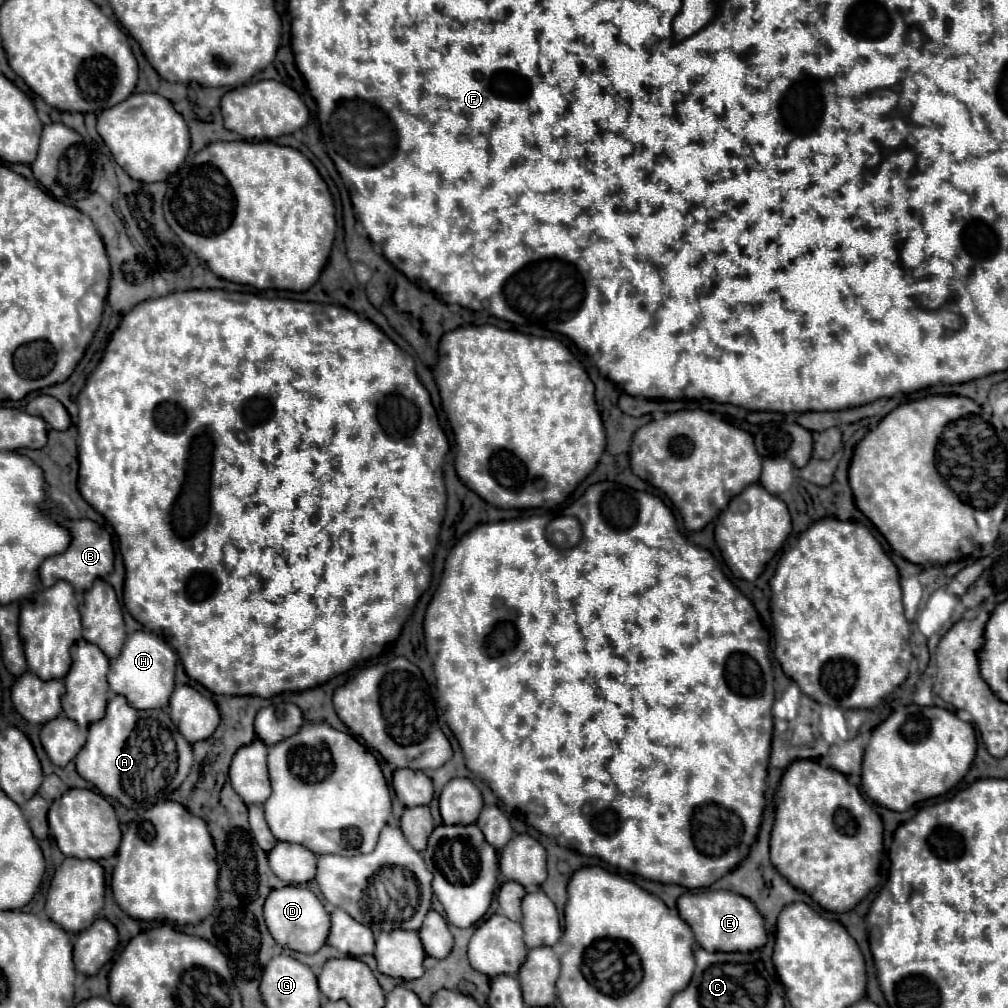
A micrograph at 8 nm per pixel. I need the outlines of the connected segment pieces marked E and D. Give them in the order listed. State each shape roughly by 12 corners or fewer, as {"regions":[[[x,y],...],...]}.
{"regions":[[[732,891],[684,893],[680,917],[706,951],[766,945],[756,905]],[[274,889],[264,903],[278,945],[316,953],[328,911],[310,889]]]}

